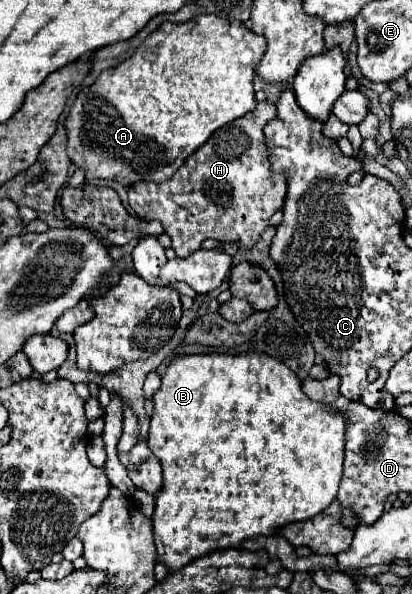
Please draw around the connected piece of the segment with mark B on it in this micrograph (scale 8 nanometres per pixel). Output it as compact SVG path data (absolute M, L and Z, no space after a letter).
M242 353L242 355L184 355L176 357L166 373L162 375L162 387L154 393L154 415L150 419L150 435L148 435L150 451L162 463L162 489L156 493L156 509L152 515L154 523L154 545L158 563L166 565L168 571L178 571L186 565L186 561L206 555L208 551L216 551L218 547L242 547L246 539L258 535L276 535L284 525L306 521L318 513L322 513L336 497L338 485L342 479L342 463L344 463L344 417L336 411L326 409L326 405L312 401L300 387L298 377L290 371L282 361L272 359L264 353Z

